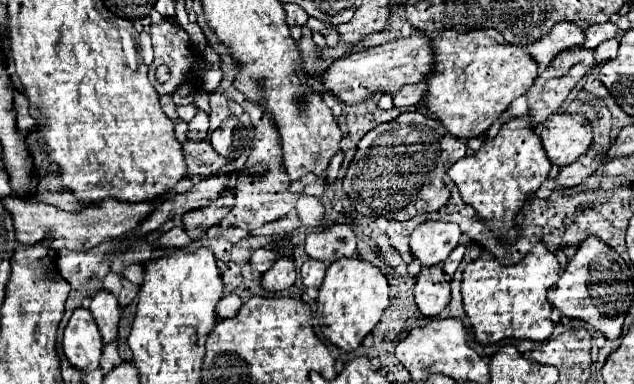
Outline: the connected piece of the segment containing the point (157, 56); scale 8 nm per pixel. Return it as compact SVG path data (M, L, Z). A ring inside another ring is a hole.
M162 19L160 23L152 23L150 37L154 43L154 61L150 65L148 77L160 95L174 93L178 89L178 85L182 85L186 81L198 83L198 79L194 79L190 75L190 63L194 57L194 49L190 45L186 31L178 23L174 23L170 19ZM160 65L166 65L170 69L168 83L160 83L156 79L156 69Z

